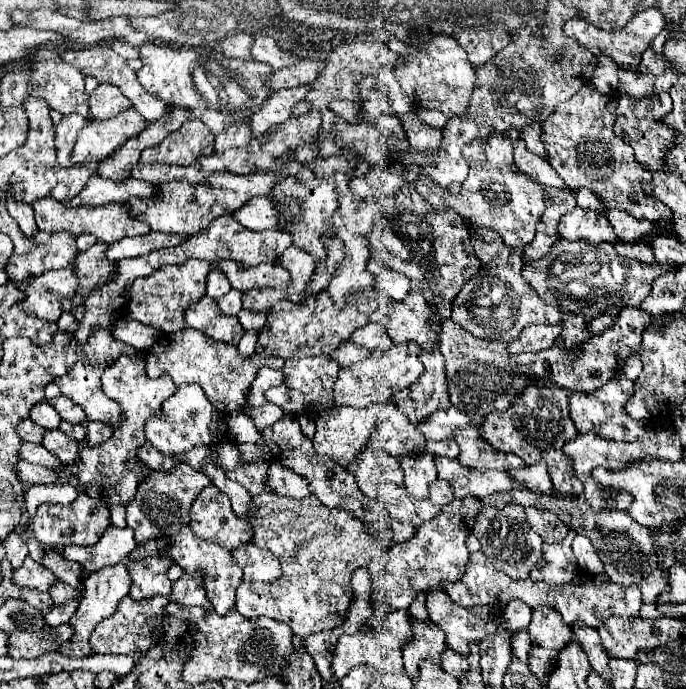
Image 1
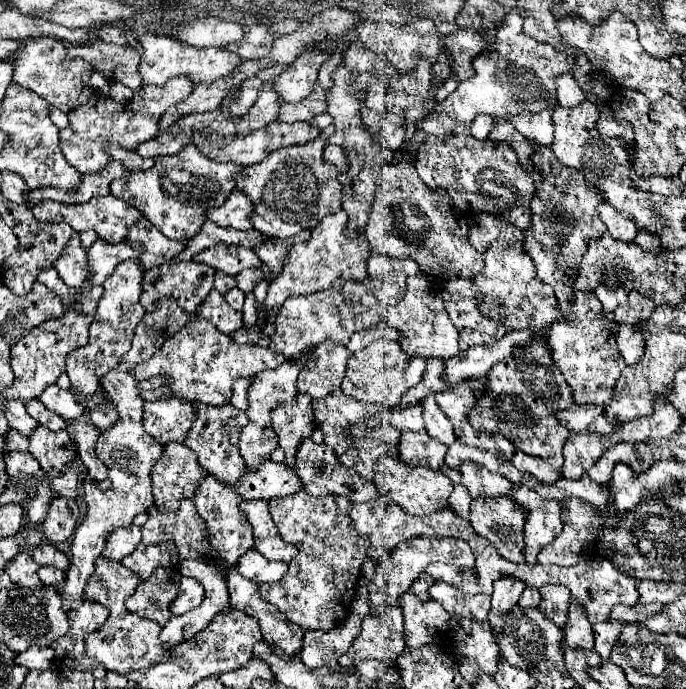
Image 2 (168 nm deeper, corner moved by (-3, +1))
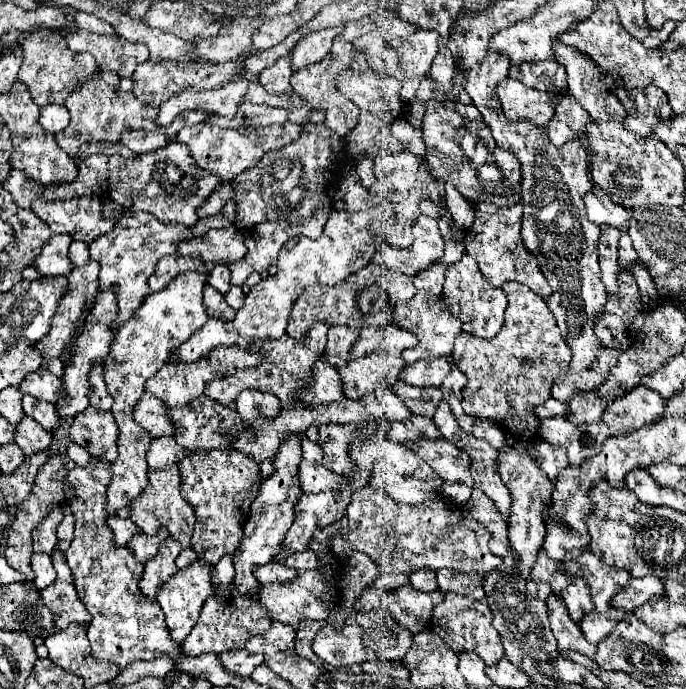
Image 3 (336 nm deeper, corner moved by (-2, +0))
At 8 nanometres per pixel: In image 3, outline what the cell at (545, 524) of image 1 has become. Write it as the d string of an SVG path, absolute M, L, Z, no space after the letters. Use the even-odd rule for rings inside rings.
M504 446L498 452L498 474L502 476L504 484L510 488L512 492L512 516L510 516L510 530L508 530L508 538L512 548L518 552L520 556L520 576L524 576L524 580L530 580L530 568L536 562L538 550L544 542L546 536L546 524L544 524L544 514L540 512L544 500L550 500L554 484L552 480L536 466L534 458L522 450L516 450L514 446Z

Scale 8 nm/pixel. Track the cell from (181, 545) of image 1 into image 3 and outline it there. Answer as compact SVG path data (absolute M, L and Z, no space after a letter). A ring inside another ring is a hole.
M170 464L162 470L150 470L148 472L148 486L132 504L128 504L130 510L130 520L142 528L144 534L154 534L160 526L166 526L170 534L182 544L190 546L190 536L192 536L192 524L194 524L194 512L192 506L180 496L180 474L178 474L178 464Z

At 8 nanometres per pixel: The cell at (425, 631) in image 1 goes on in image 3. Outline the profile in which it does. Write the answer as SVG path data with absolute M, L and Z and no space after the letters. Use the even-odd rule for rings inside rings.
M405 583L398 589L390 590L392 598L388 598L388 610L398 624L404 624L412 634L426 628L432 620L432 610L444 598L438 590L436 592L418 592L412 584Z

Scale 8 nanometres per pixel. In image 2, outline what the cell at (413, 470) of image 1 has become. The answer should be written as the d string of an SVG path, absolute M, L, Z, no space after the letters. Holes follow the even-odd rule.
M403 431L399 439L399 453L403 463L429 467L433 471L439 471L443 465L443 457L447 453L447 445L431 439L427 431Z

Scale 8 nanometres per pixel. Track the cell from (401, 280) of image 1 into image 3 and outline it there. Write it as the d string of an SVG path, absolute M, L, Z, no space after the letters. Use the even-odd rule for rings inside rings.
M420 216L412 226L412 232L414 242L410 248L394 250L386 246L388 250L378 250L374 260L384 262L388 254L388 266L398 268L408 276L416 276L420 270L440 262L444 256L444 240L438 230L438 222L428 216Z

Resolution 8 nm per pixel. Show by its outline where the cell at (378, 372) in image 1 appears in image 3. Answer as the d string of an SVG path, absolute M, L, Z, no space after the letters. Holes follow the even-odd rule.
M372 352L358 360L348 362L346 366L338 368L340 380L344 384L346 398L360 398L386 382L390 386L400 378L400 370L404 368L404 360L398 356Z

